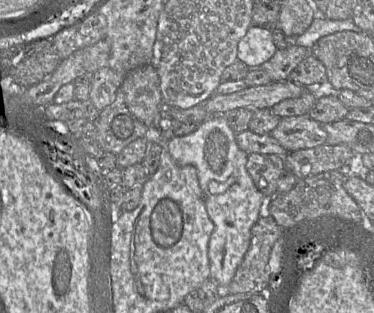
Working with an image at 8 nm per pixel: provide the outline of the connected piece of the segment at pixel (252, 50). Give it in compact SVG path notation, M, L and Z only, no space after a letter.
M251 25L238 43L237 59L249 68L260 67L271 59L276 50L271 30Z

